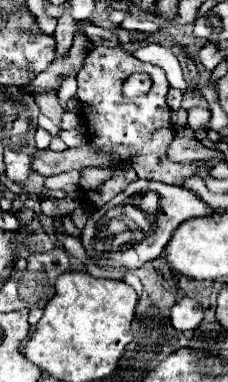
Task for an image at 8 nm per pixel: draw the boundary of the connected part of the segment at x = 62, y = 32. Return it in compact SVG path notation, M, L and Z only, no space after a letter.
M62 16L58 20L58 26L56 26L56 58L66 58L68 50L72 48L72 38L74 38L74 18L72 16Z

